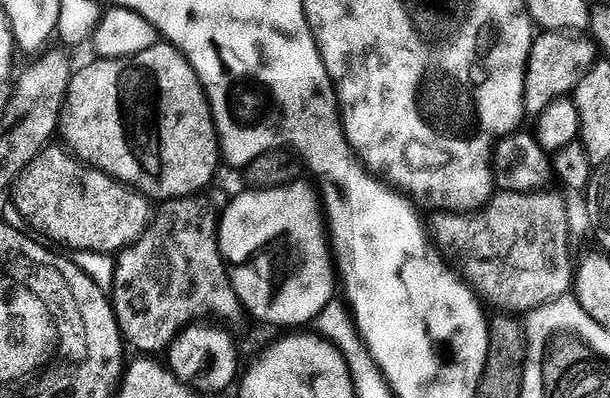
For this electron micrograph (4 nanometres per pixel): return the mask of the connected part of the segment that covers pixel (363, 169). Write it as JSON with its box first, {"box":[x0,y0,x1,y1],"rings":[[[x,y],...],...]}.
{"box":[220,21,489,381],"rings":[[[232,21],[232,25],[228,25],[228,45],[220,45],[220,49],[224,49],[224,61],[228,61],[228,65],[236,65],[236,69],[244,69],[244,73],[260,73],[260,77],[264,77],[264,81],[268,81],[268,85],[272,85],[272,89],[276,89],[276,97],[280,97],[280,101],[284,101],[284,109],[288,109],[288,129],[292,129],[292,137],[296,137],[295,152],[299,156],[304,156],[309,171],[316,176],[317,182],[315,181],[315,184],[318,186],[318,196],[322,202],[326,228],[330,234],[334,264],[342,278],[342,293],[348,296],[346,301],[350,306],[352,320],[356,324],[356,330],[364,341],[369,355],[373,357],[377,367],[384,373],[386,381],[428,381],[428,377],[436,377],[436,369],[440,369],[440,348],[443,347],[444,341],[449,341],[454,335],[458,335],[460,353],[476,353],[479,349],[487,350],[489,348],[489,318],[484,318],[485,310],[482,305],[472,305],[472,298],[475,297],[476,293],[468,297],[468,292],[473,289],[473,286],[470,285],[464,289],[469,283],[468,281],[462,285],[456,285],[456,277],[452,277],[456,269],[448,261],[440,265],[441,254],[432,246],[432,241],[428,238],[428,233],[424,230],[424,225],[420,222],[415,207],[403,197],[405,194],[399,188],[389,184],[387,180],[381,179],[375,172],[370,171],[369,166],[358,156],[351,141],[348,140],[348,134],[344,132],[338,89],[328,89],[330,70],[324,62],[323,54],[316,57],[316,53],[320,49],[312,49],[314,37],[308,37],[308,30],[304,29],[304,21]]]}

